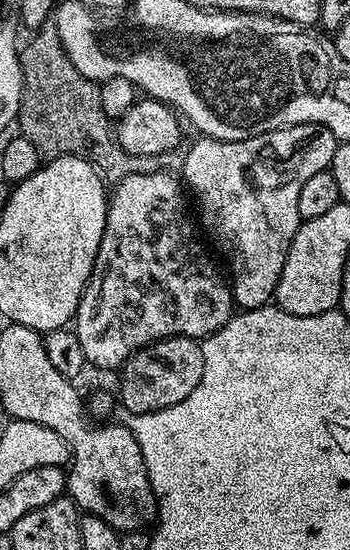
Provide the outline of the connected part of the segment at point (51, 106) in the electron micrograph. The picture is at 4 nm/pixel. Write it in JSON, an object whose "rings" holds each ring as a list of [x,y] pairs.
{"rings":[[[55,19],[45,20],[34,34],[36,37],[28,44],[32,53],[26,63],[20,99],[18,128],[22,135],[33,140],[45,157],[80,156],[91,162],[105,177],[112,176],[113,181],[145,171],[150,164],[149,157],[135,156],[122,150],[106,110],[102,110],[100,84],[78,74],[74,62],[70,62],[62,46],[62,38],[58,38]]]}

